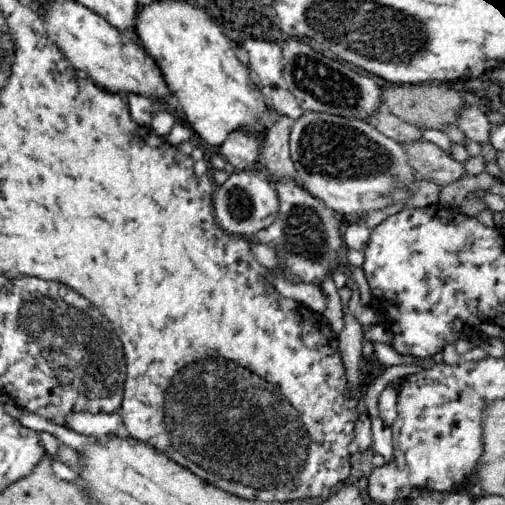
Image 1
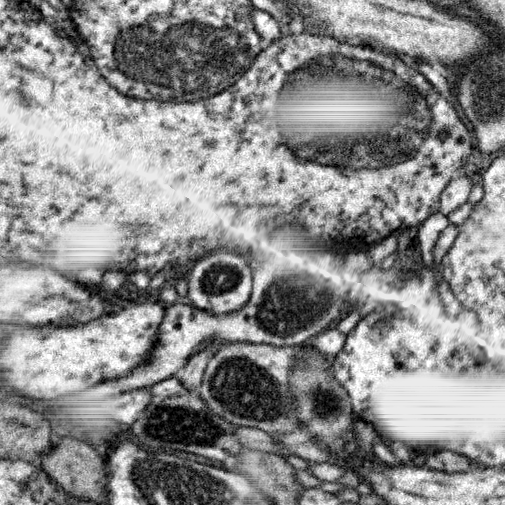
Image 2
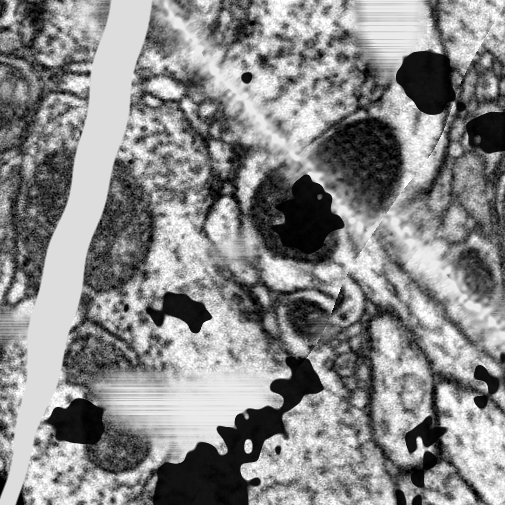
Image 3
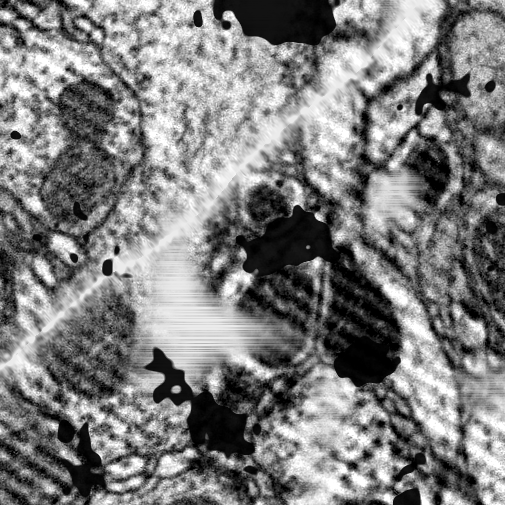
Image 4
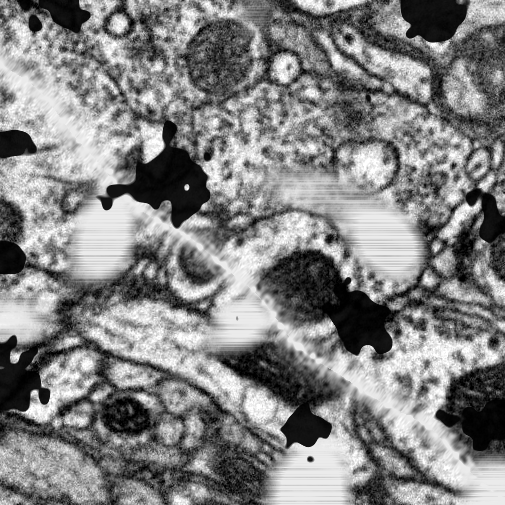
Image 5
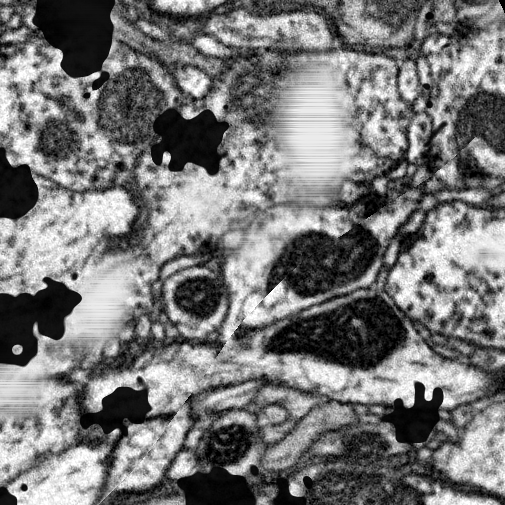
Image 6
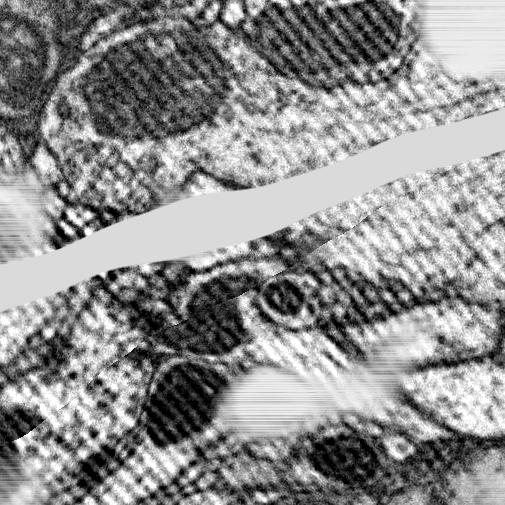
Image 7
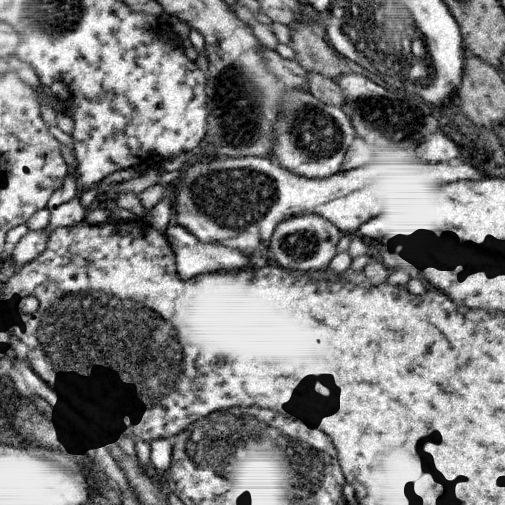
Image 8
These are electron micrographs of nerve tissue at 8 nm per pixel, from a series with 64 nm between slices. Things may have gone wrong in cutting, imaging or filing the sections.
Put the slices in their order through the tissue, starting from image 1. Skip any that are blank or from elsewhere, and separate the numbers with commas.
1, 2, 8, 7, 3, 4, 6, 5

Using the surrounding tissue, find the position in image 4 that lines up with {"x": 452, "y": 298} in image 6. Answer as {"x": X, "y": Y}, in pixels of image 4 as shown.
{"x": 352, "y": 425}

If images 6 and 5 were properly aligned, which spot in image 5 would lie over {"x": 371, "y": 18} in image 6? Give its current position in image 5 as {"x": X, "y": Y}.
{"x": 473, "y": 92}

